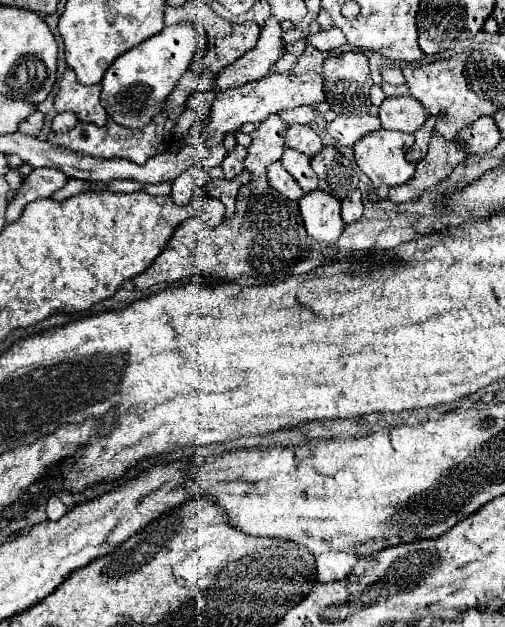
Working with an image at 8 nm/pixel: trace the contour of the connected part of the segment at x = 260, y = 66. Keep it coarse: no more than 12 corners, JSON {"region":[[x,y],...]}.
{"region":[[270,19],[256,47],[214,75],[214,91],[258,81],[284,53]]}

